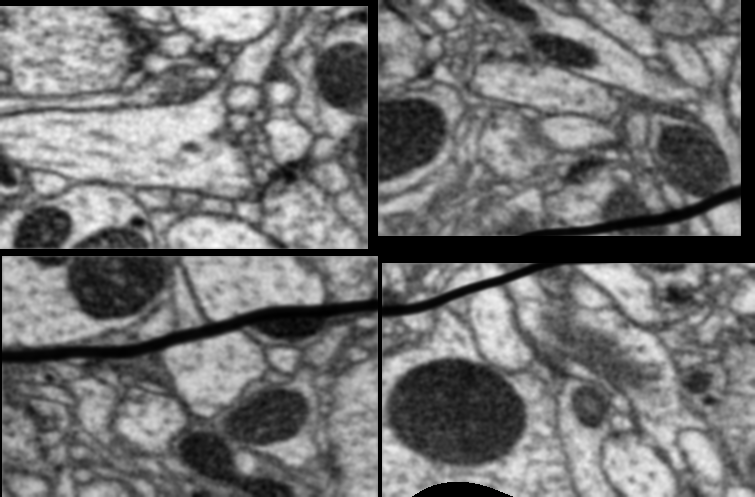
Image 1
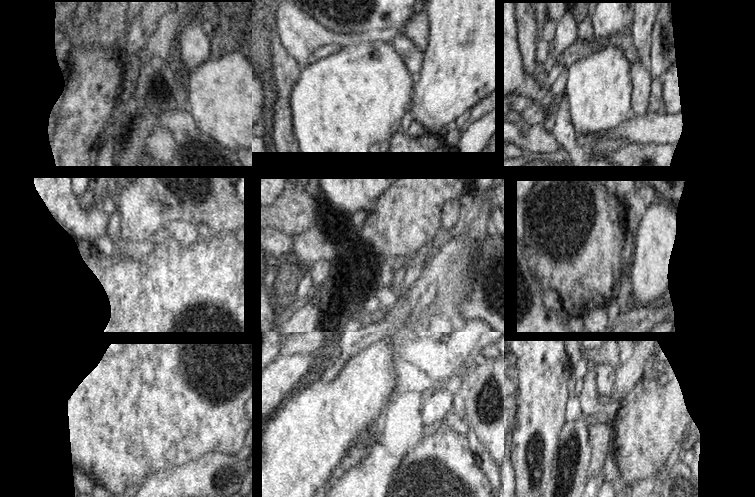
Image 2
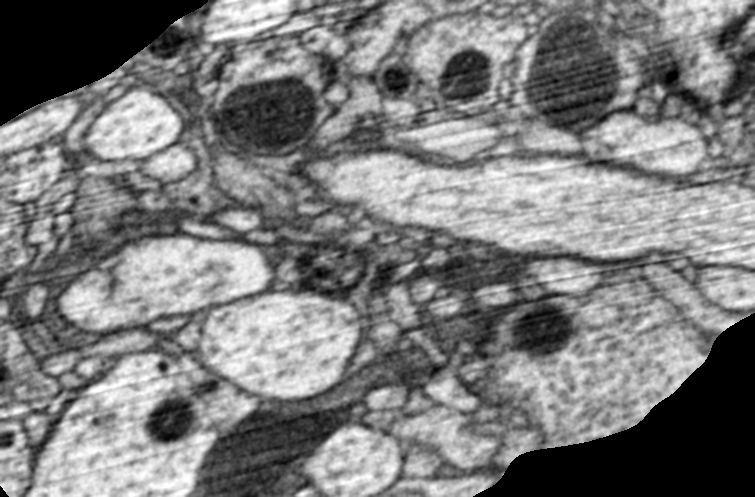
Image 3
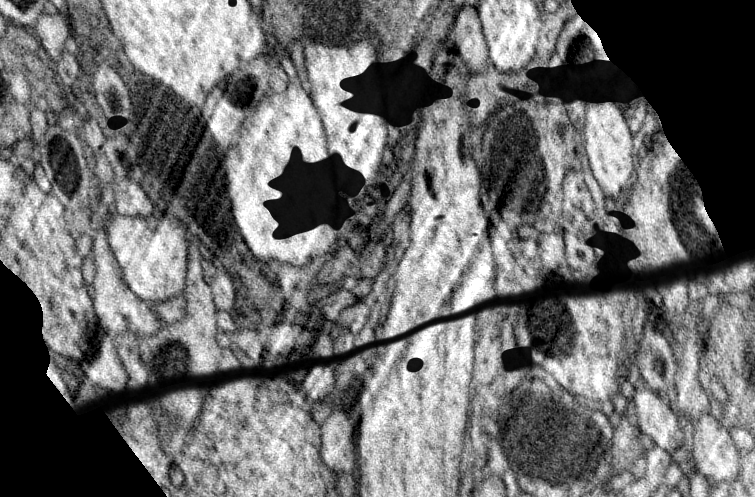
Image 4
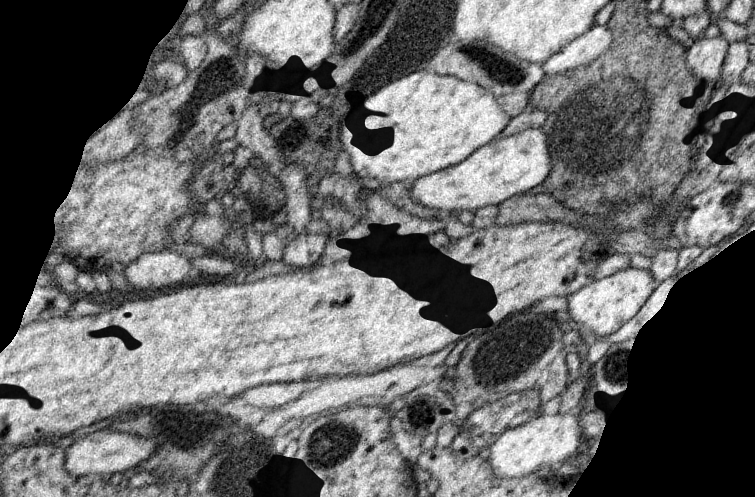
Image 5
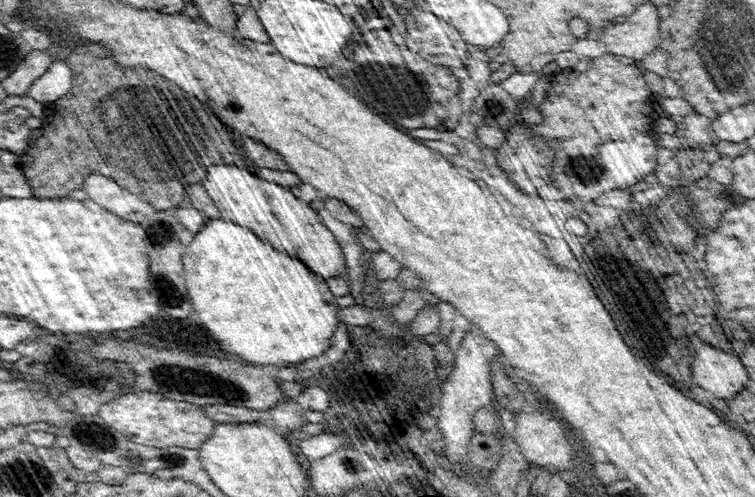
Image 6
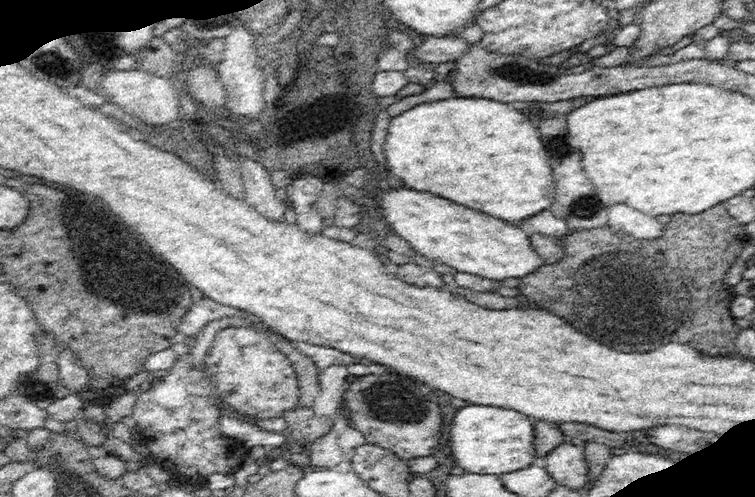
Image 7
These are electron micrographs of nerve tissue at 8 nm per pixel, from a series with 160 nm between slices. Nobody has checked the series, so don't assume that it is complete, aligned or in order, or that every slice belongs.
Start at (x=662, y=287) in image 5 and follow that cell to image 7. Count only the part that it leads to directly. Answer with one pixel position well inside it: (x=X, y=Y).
(x=532, y=482)

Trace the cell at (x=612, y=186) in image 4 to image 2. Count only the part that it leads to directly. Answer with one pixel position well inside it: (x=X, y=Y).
(x=662, y=237)

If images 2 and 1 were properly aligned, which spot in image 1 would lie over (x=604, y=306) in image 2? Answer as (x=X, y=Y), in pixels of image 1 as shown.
(x=436, y=35)

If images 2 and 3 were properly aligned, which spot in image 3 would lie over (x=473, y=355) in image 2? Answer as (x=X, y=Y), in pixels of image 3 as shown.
(x=432, y=119)

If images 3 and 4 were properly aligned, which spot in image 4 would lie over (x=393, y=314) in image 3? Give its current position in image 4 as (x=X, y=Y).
(x=316, y=293)

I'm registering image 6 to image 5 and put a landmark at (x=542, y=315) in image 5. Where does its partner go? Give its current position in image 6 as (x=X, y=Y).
(x=339, y=77)

